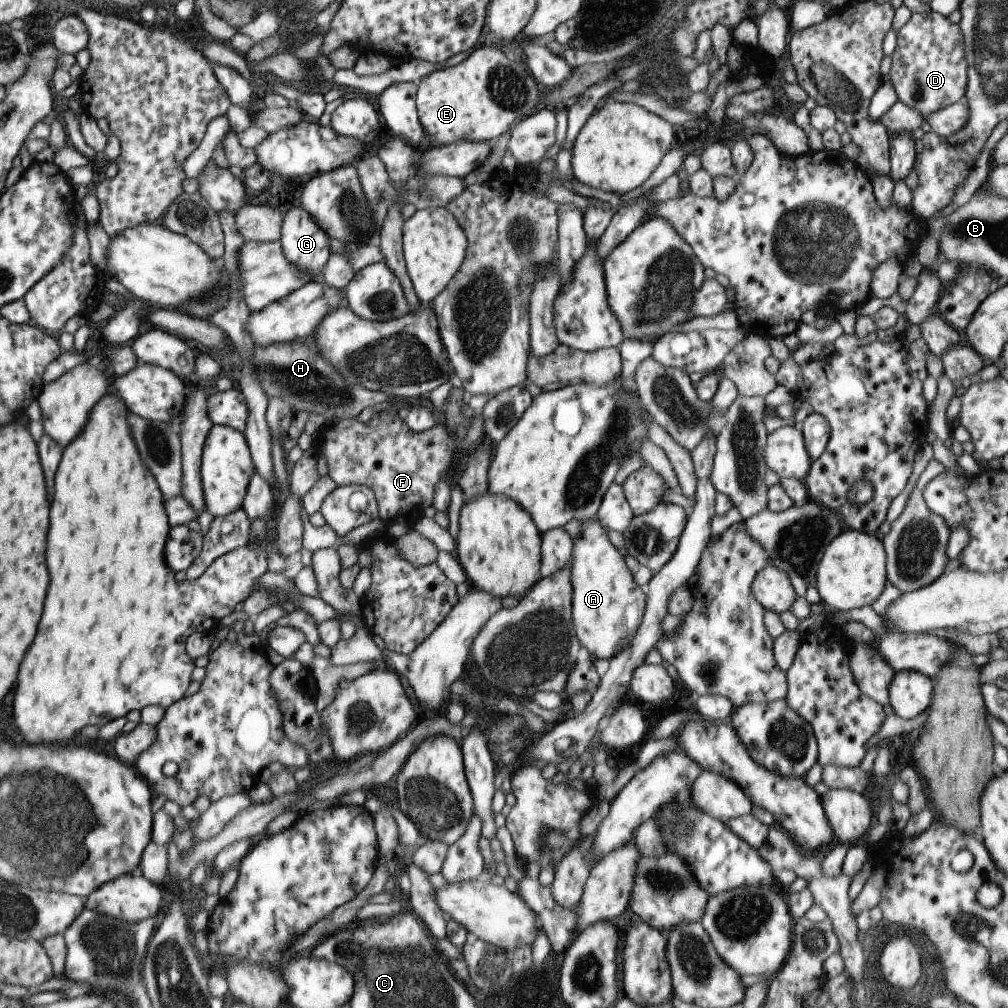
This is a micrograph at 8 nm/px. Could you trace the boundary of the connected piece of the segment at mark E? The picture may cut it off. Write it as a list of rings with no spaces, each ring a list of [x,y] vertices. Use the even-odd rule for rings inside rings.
[[[481,47],[457,66],[436,70],[417,82],[417,113],[430,145],[449,145],[464,141],[492,142],[515,123],[538,111],[538,105],[542,103],[542,92],[543,89],[523,61],[518,62],[498,48]]]

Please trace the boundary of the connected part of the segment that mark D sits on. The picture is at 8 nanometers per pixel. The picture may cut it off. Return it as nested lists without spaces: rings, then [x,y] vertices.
[[[930,11],[928,14],[911,14],[908,22],[897,32],[897,46],[892,55],[892,69],[888,76],[897,100],[914,108],[926,118],[936,113],[936,110],[963,100],[967,86],[967,69],[964,36],[960,26],[951,23],[943,14]]]

